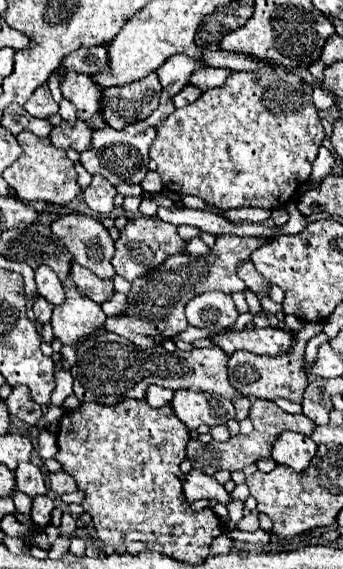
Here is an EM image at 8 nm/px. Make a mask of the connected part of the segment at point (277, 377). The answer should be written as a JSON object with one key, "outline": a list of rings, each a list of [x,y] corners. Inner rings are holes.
{"outline":[[[304,324],[300,332],[294,332],[294,346],[280,354],[280,356],[258,356],[246,350],[234,352],[228,360],[228,376],[230,384],[244,396],[250,398],[266,398],[266,400],[278,400],[286,398],[290,402],[300,402],[302,394],[308,386],[308,376],[304,370],[304,348],[310,338],[322,332],[322,324]]]}

